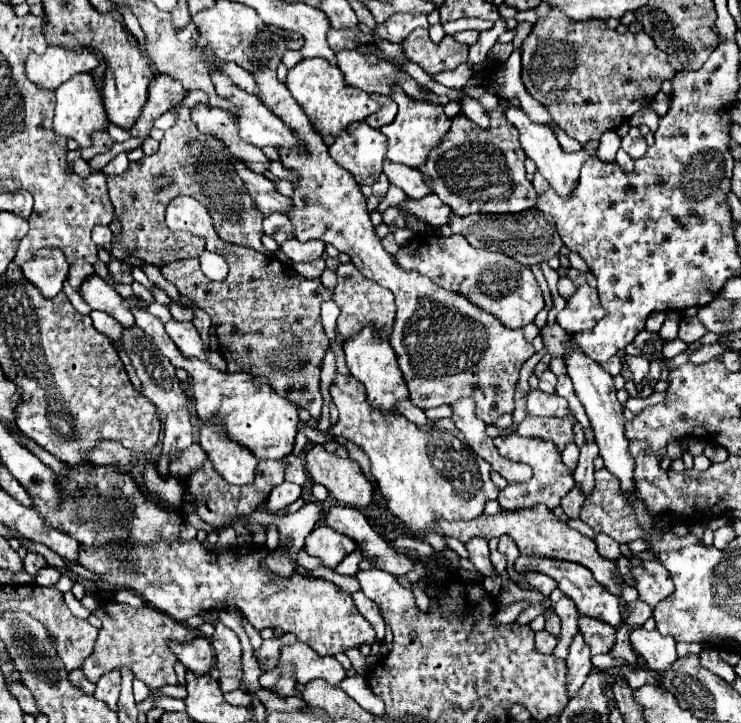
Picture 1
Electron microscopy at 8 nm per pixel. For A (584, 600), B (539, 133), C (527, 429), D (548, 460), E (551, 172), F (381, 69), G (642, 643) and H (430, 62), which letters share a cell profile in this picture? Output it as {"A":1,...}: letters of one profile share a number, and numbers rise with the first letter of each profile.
{"A":1,"B":2,"C":3,"D":4,"E":2,"F":5,"G":6,"H":7}

